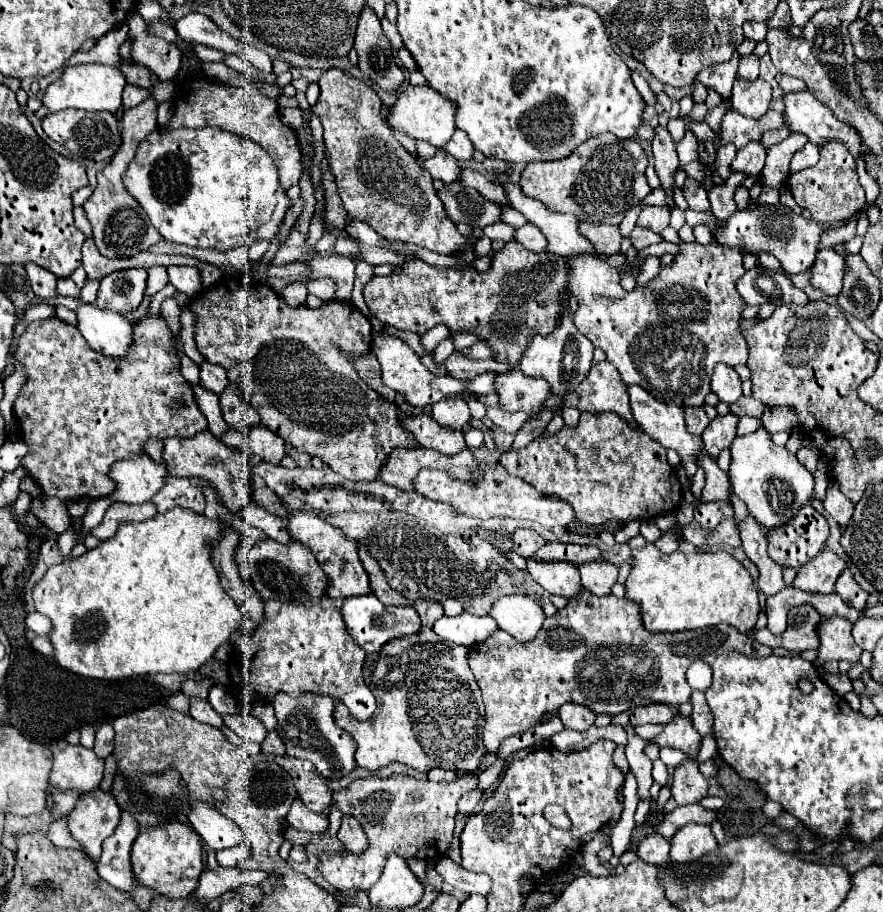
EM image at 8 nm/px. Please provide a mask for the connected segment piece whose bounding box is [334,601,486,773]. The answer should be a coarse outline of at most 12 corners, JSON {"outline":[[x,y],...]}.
{"outline":[[430,629],[366,657],[376,713],[334,721],[378,771],[476,773],[484,703],[466,661]]}

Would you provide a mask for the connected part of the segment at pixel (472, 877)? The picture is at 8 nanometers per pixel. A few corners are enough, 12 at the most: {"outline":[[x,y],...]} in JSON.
{"outline":[[450,861],[436,863],[436,873],[466,895],[486,895],[490,877]]}

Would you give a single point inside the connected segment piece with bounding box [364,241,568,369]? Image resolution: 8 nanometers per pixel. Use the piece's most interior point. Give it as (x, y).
(518, 298)

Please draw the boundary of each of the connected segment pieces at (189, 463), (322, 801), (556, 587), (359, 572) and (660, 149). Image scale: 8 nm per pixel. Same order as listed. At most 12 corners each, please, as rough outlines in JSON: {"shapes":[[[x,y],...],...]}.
{"shapes":[[[210,431],[164,441],[174,477],[216,489],[228,513],[250,503],[250,469]],[[282,755],[276,763],[296,781],[308,809],[330,807],[328,781],[310,761]],[[528,559],[528,573],[550,595],[582,591],[572,563]],[[308,513],[288,535],[314,553],[332,599],[370,593],[358,547]],[[656,127],[652,153],[666,191],[674,209],[674,175],[680,161],[668,129]]]}

